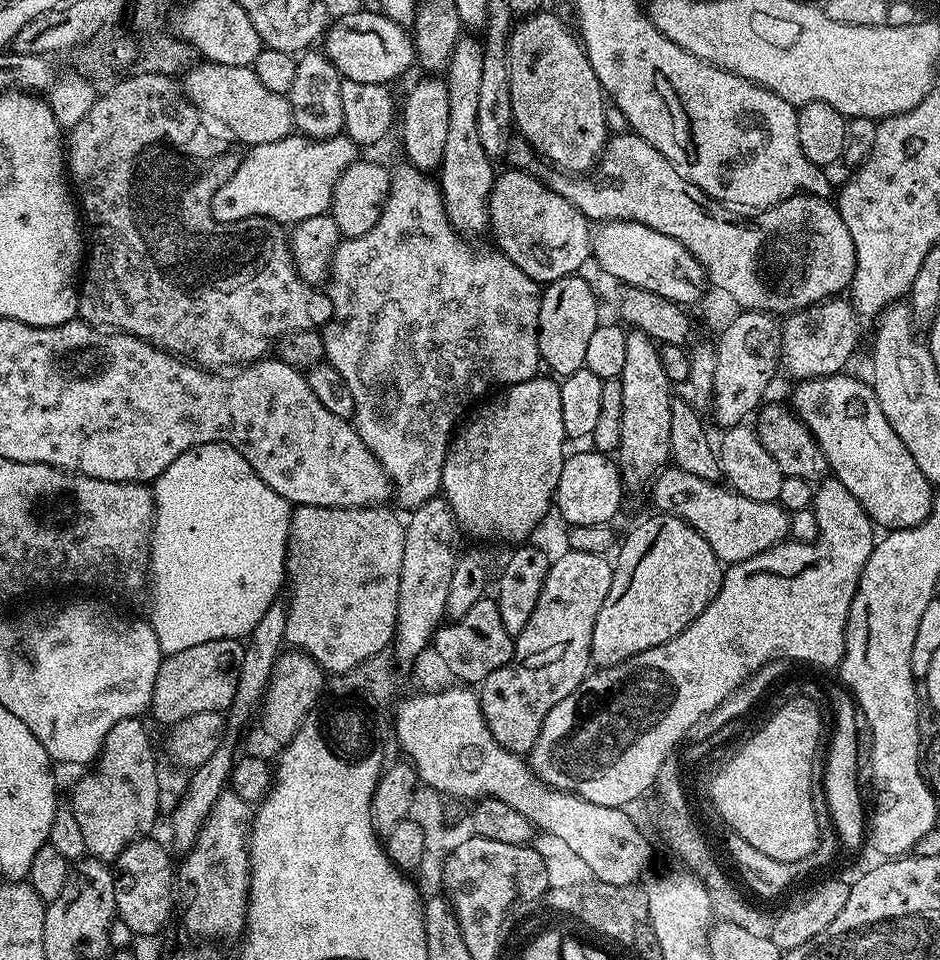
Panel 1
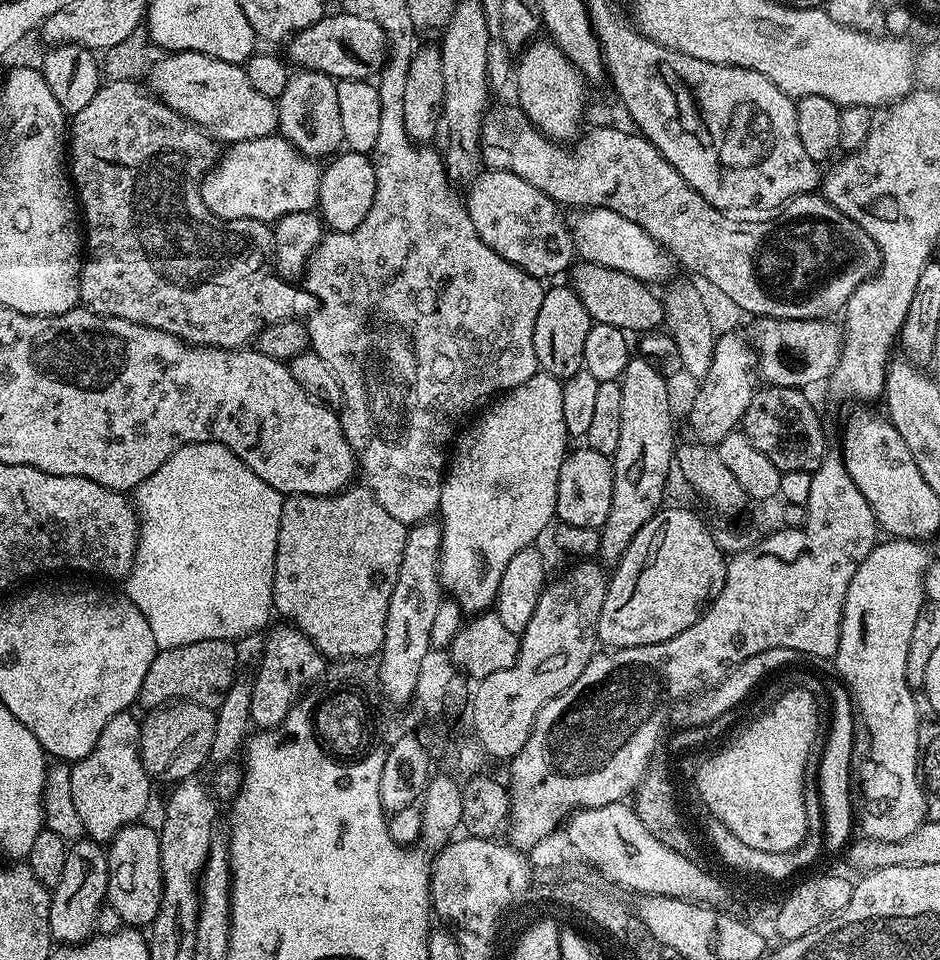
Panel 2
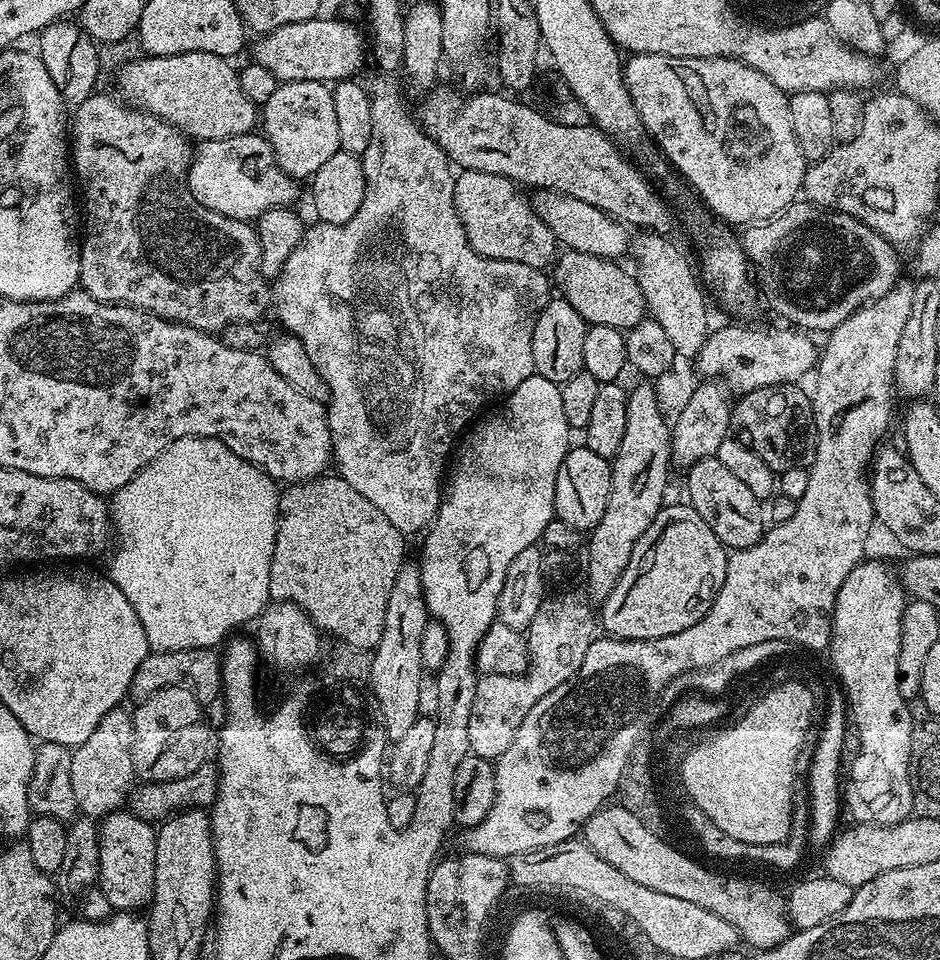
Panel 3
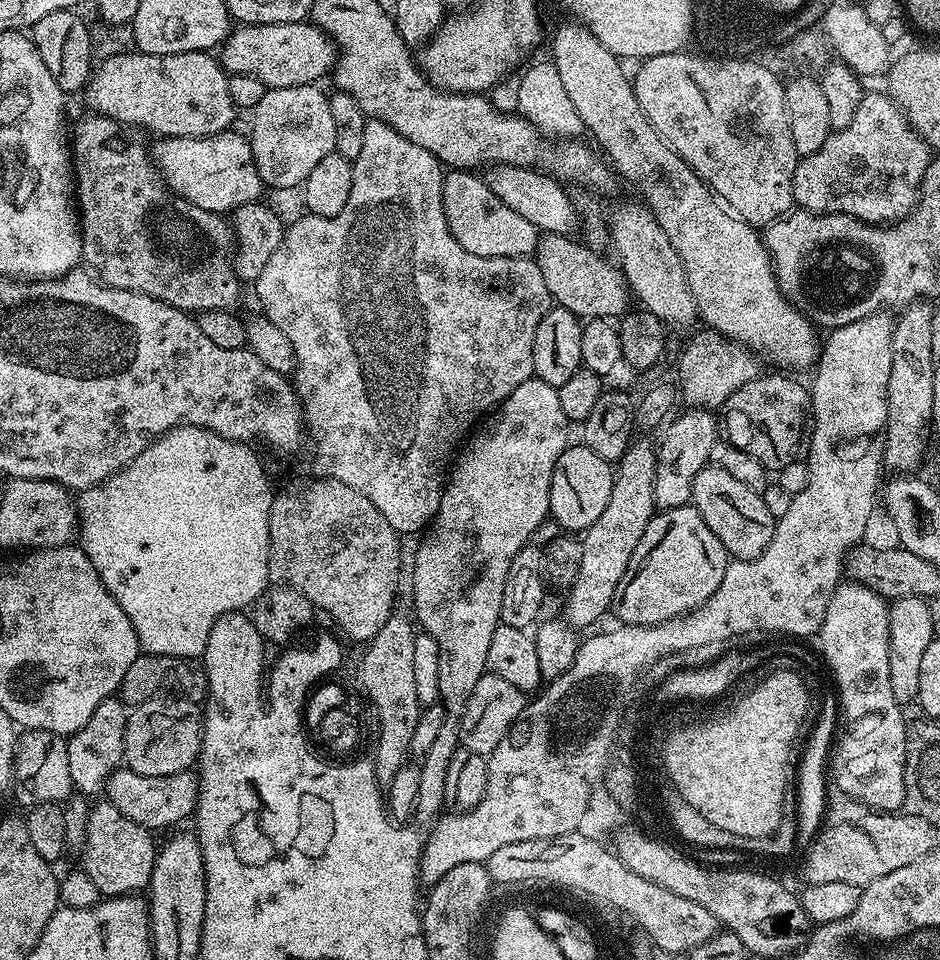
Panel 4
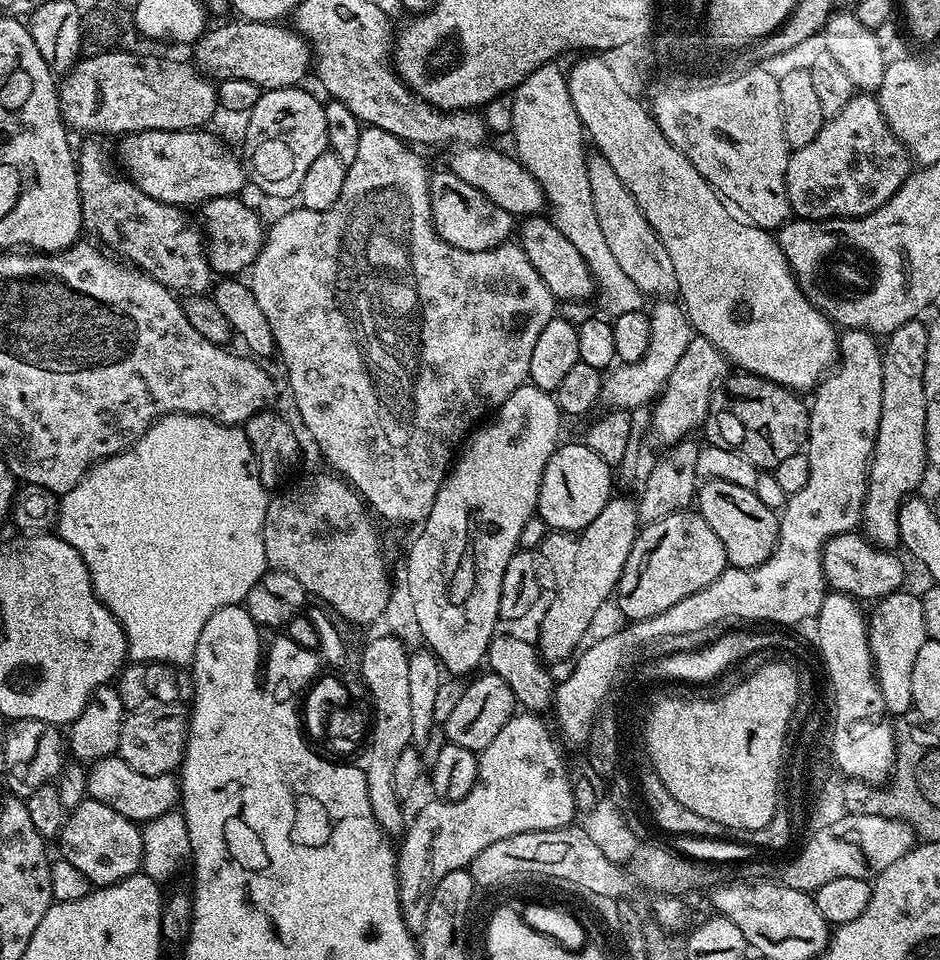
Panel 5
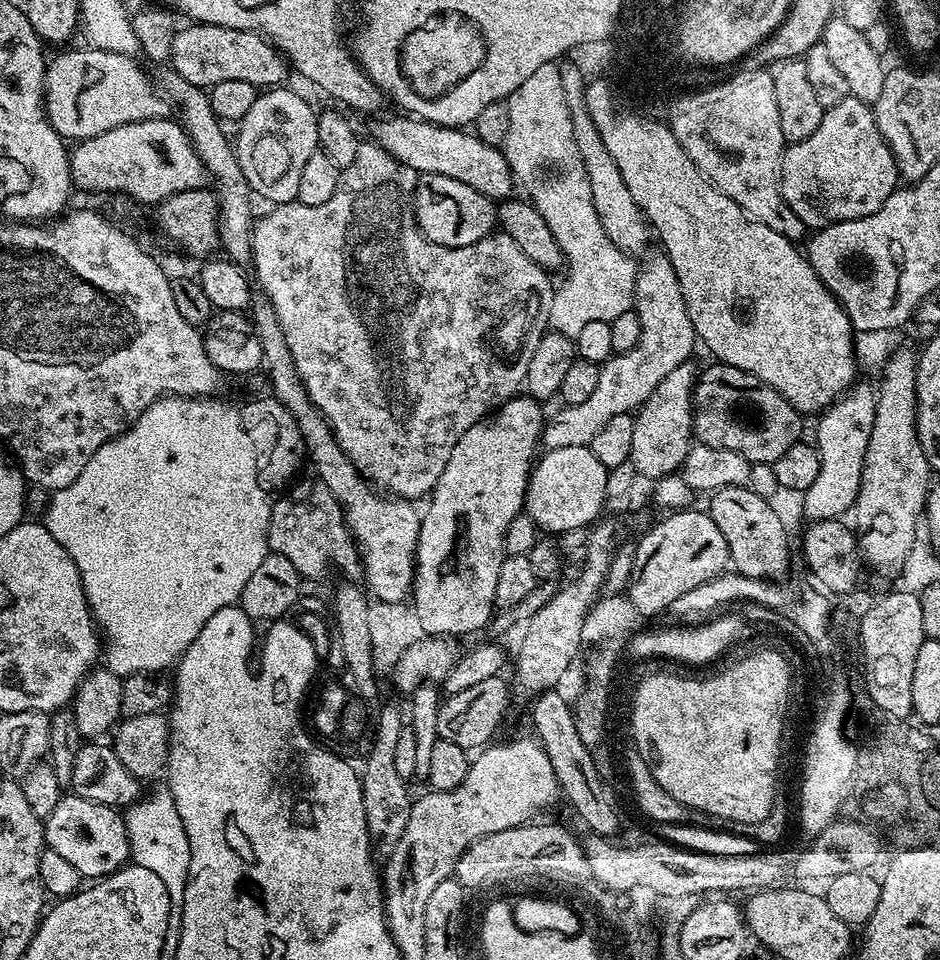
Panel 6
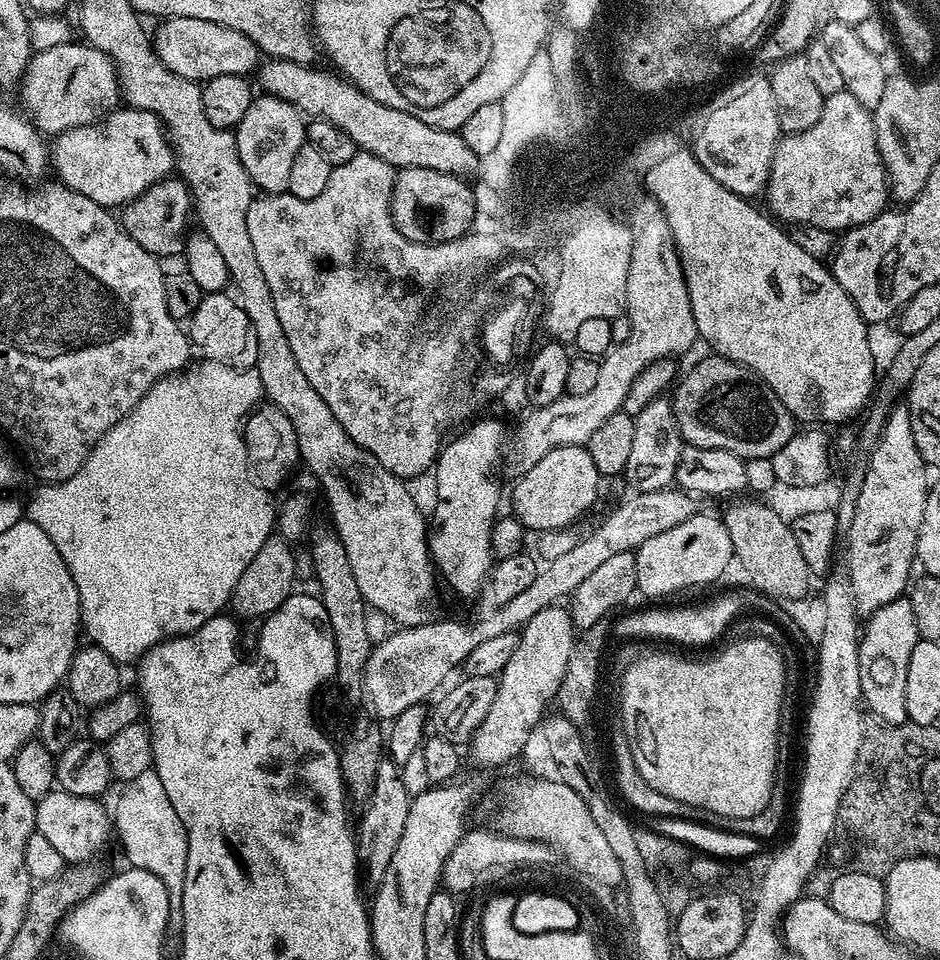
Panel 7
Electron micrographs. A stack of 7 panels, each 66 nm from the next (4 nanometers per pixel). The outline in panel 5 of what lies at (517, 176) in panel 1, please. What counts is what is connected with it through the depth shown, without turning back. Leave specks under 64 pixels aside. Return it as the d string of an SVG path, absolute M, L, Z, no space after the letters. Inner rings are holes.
M441 170L430 179L430 202L432 203L432 221L436 232L450 246L458 246L458 250L471 252L485 252L497 248L500 244L507 244L514 236L514 217L502 206L494 206L482 190L474 190L462 178L453 172Z

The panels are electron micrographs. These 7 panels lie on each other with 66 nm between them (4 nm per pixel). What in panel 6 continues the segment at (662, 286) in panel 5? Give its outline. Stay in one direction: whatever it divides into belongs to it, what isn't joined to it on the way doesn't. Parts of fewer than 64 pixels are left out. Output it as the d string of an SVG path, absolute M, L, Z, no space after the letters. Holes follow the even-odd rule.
M560 64L559 67L566 104L568 104L570 118L572 118L573 138L584 164L590 190L592 190L594 208L598 213L600 224L602 224L608 238L612 240L618 249L629 256L636 256L645 248L648 236L650 237L647 221L643 217L643 212L640 211L640 208L632 199L630 190L627 189L622 179L621 171L618 170L617 163L614 162L609 151L606 150L601 134L599 134L593 118L590 117L589 108L585 102L585 90L588 82L580 79L580 74L574 66Z

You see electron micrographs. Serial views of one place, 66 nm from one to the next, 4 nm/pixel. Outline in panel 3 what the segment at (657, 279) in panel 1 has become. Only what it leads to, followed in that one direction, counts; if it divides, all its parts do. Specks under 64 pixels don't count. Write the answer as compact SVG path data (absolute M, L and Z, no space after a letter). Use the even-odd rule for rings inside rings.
M536 190L530 196L532 208L550 226L557 241L565 249L582 254L594 254L607 260L619 261L620 255L627 253L630 248L629 229L619 220L613 220L607 212L598 210L598 206L590 206L590 202L582 202L578 198L570 198L570 194Z

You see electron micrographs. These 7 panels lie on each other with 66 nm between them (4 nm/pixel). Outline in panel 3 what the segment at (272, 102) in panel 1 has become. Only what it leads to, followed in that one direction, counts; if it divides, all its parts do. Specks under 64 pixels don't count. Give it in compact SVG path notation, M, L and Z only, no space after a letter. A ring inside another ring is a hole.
M180 53L173 56L144 54L140 59L122 65L120 71L115 73L114 80L120 87L119 95L124 103L134 108L143 108L144 111L162 118L193 141L221 140L251 132L258 124L258 106L250 98L246 98L246 94L242 94L240 73L228 64L231 63L225 57L214 53Z

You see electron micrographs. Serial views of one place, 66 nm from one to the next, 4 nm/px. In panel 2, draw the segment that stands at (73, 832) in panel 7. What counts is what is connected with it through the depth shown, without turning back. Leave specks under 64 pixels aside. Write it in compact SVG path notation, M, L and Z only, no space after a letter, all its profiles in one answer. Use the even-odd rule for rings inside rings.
M137 822L118 830L118 834L106 848L108 853L106 903L114 906L114 910L118 910L125 926L131 926L137 930L151 925L152 919L158 914L164 889L160 833L155 827L147 828L146 825L147 823Z

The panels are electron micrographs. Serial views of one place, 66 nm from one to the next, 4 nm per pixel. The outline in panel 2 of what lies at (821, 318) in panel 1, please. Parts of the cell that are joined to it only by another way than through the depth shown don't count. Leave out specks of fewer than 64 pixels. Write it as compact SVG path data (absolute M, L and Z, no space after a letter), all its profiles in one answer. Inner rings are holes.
M766 316L755 321L750 344L755 351L758 376L773 388L811 389L811 384L827 381L840 357L842 328L831 319L775 320Z

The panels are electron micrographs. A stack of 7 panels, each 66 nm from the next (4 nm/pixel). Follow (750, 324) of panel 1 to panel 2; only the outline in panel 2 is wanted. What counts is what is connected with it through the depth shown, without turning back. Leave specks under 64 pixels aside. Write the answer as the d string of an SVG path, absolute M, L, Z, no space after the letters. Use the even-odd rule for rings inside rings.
M732 332L728 334L721 333L716 340L714 358L710 370L704 376L698 385L698 391L695 394L693 404L686 414L691 436L697 443L707 444L709 446L719 445L726 434L733 432L743 421L746 407L749 406L758 390L758 366L756 363L755 351L749 344L749 341Z

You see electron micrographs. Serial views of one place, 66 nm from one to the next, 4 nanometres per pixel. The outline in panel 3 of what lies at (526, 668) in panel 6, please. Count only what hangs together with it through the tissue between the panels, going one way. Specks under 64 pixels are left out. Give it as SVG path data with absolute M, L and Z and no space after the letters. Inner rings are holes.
M642 382L635 389L634 387L628 393L628 405L626 406L626 431L622 438L622 446L618 450L618 454L613 456L610 463L612 466L612 477L610 478L610 498L606 498L606 510L602 514L602 518L598 518L598 522L590 529L589 538L586 540L586 548L588 544L588 592L587 595L591 597L593 601L603 602L605 598L610 594L610 590L614 590L614 586L618 582L618 578L622 578L622 570L626 570L626 562L630 562L630 554L634 554L634 546L638 546L638 538L642 538L642 534L646 534L646 529L650 527L650 522L654 522L654 518L659 514L660 509L664 507L666 503L666 497L664 497L664 487L668 484L668 468L672 464L671 458L671 431L669 421L664 421L664 412L662 407L662 401L656 396L655 387L651 383Z

